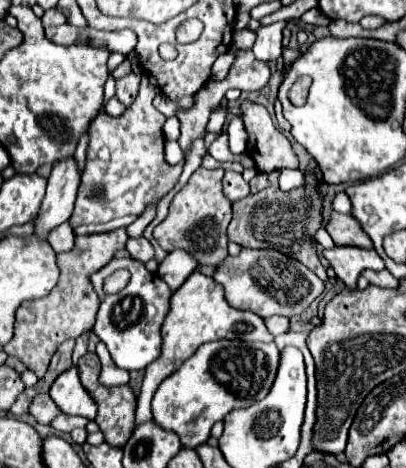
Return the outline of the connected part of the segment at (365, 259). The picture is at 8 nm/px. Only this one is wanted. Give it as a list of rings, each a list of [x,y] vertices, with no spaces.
[[[332,247],[322,251],[322,257],[330,261],[336,277],[348,287],[356,289],[356,281],[364,269],[382,269],[384,261],[374,249],[362,247]]]

